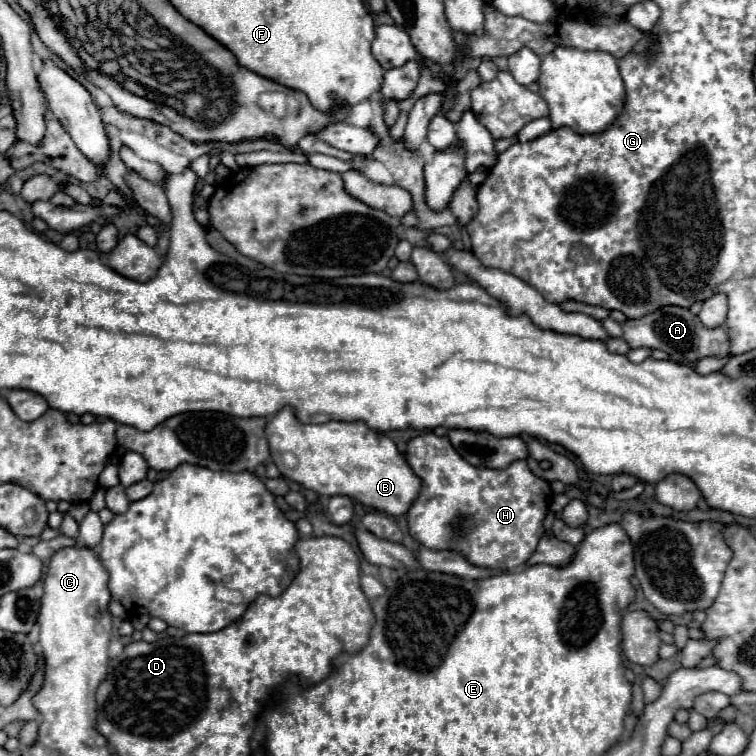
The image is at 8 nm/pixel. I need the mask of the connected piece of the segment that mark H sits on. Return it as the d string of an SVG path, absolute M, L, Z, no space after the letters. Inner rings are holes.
M423 433L407 443L405 459L413 473L421 479L421 491L407 513L409 533L429 549L451 549L461 553L471 565L489 569L493 573L503 573L517 569L529 561L541 535L543 519L549 509L553 491L549 483L537 477L525 461L513 461L507 469L481 469L463 461L453 449L447 437L437 437L435 433Z

